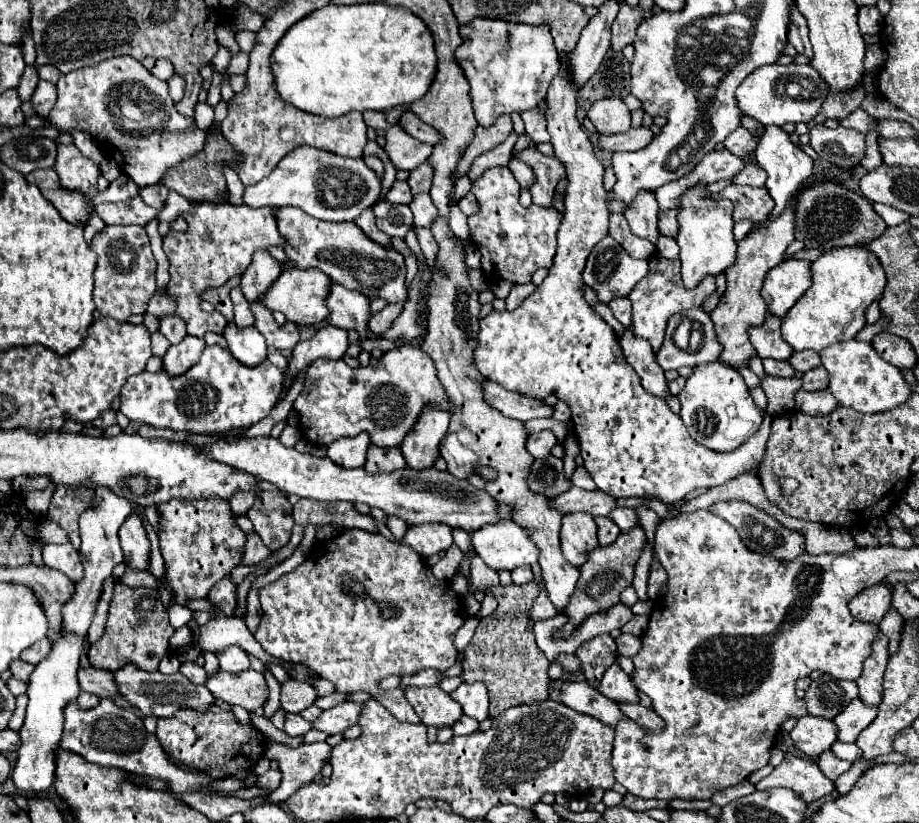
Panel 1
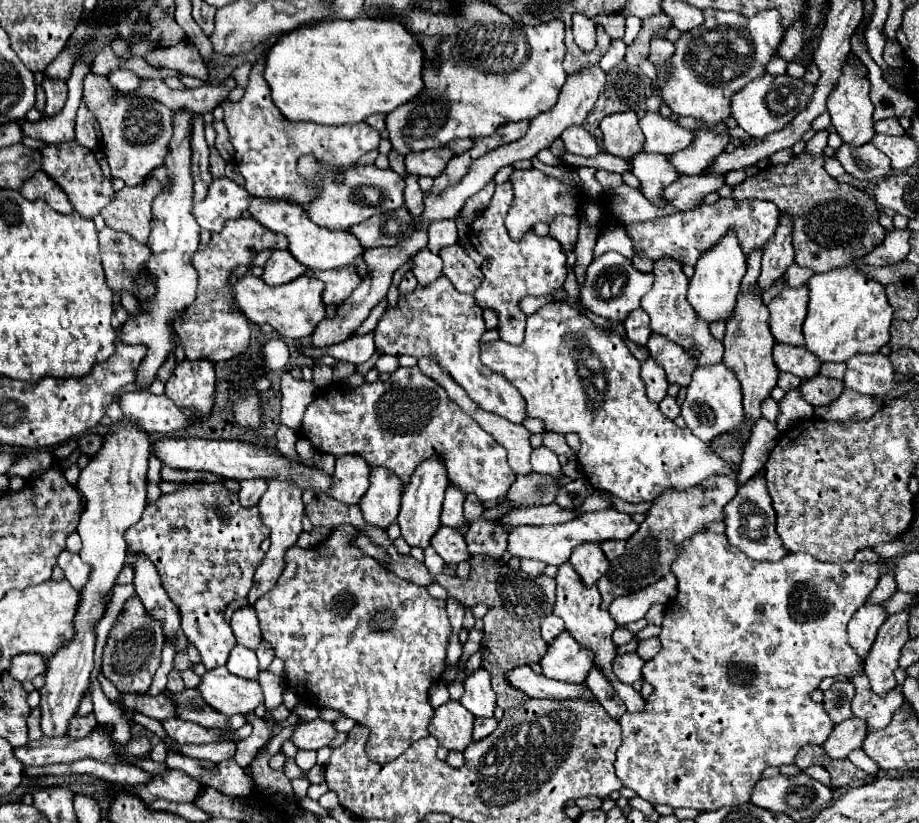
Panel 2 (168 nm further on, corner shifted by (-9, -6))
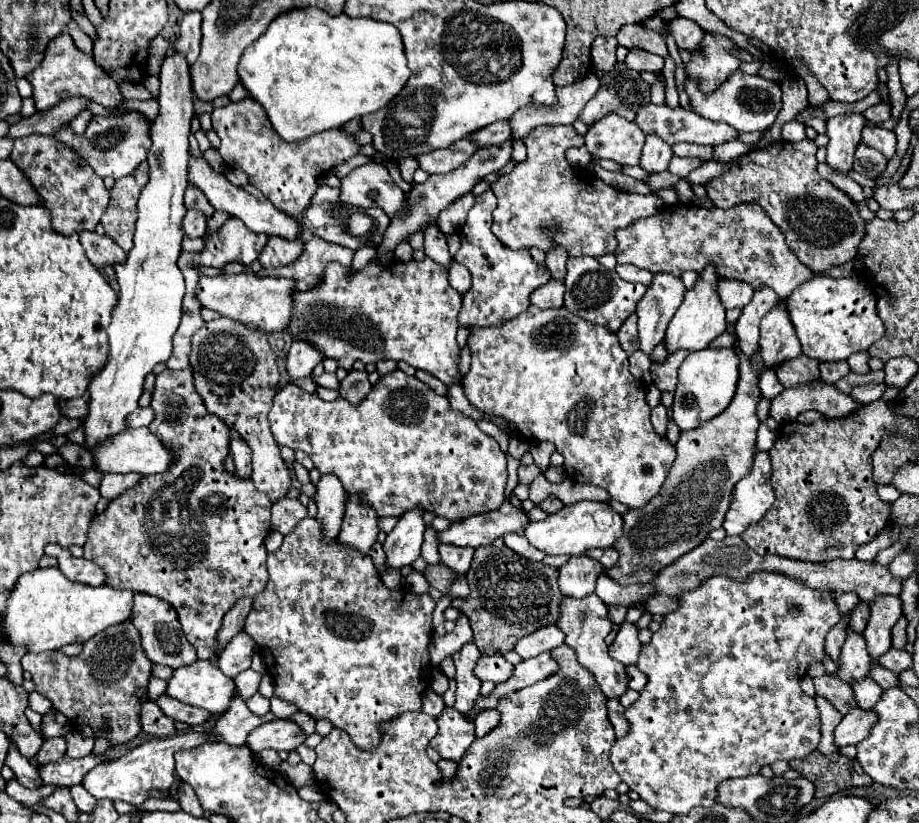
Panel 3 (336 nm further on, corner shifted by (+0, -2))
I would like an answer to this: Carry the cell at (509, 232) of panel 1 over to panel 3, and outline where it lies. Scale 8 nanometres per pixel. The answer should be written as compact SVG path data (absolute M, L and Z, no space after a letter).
M486 190L476 196L474 206L468 212L468 220L460 230L460 250L454 260L466 266L472 276L472 288L462 300L458 324L464 328L478 328L506 322L530 306L530 294L550 282L550 272L532 260L530 252L510 252L490 230L492 210L496 208L494 192Z

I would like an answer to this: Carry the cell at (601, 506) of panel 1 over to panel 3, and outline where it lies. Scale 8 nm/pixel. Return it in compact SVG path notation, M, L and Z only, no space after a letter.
M508 500L498 512L490 512L486 516L472 516L470 520L452 524L444 532L438 532L438 544L454 544L454 546L486 546L492 544L494 538L504 536L506 532L518 532L526 528L528 516L524 510L514 508Z

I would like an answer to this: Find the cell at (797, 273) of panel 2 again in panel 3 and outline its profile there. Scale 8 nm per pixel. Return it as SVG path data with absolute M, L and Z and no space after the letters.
M676 204L676 206L664 206L656 216L650 216L648 220L638 220L630 224L630 228L622 228L616 232L618 238L618 248L614 252L618 264L634 264L638 268L646 268L652 274L662 272L662 274L672 274L672 276L682 276L682 272L692 270L692 272L702 272L706 266L714 266L716 274L720 278L734 278L748 282L754 290L760 290L764 286L772 288L782 300L794 292L800 284L808 282L814 274L790 252L790 248L784 242L784 236L780 228L758 208L758 204L740 204L728 210L722 208L700 208L700 206L686 206L686 204Z

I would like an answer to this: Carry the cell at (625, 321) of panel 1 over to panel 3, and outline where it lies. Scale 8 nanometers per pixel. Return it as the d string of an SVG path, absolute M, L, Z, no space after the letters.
M630 316L630 320L626 320L626 324L618 330L618 340L620 346L626 354L634 354L638 350L638 330L636 330L636 320L638 316Z

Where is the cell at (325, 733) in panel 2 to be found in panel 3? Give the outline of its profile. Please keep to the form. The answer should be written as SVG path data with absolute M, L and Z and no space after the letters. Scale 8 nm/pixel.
M272 720L272 722L264 722L258 728L254 728L248 738L246 744L252 752L260 752L266 748L272 748L276 752L280 750L296 750L296 746L300 746L304 742L304 734L302 730L290 722L290 720Z

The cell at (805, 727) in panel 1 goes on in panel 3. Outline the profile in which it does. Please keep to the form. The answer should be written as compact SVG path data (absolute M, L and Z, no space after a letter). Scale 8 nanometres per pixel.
M854 710L850 714L846 714L842 718L842 722L836 726L834 730L834 738L838 746L846 746L846 744L858 744L862 742L866 736L870 736L872 726L878 722L878 714L876 712L866 712L866 710Z

